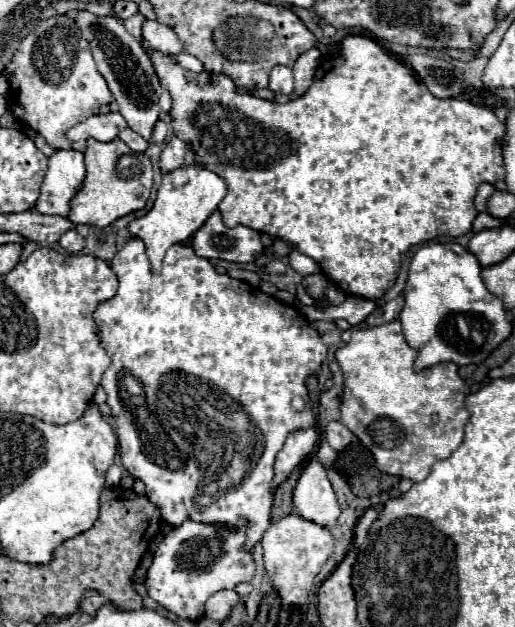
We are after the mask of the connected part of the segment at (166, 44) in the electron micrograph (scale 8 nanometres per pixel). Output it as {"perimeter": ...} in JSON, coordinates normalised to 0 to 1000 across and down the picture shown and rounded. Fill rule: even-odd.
{"perimeter":[[[280,32],[276,61],[287,67],[291,77],[303,77],[318,86],[346,86],[353,80],[346,57],[326,41],[303,32]]]}

